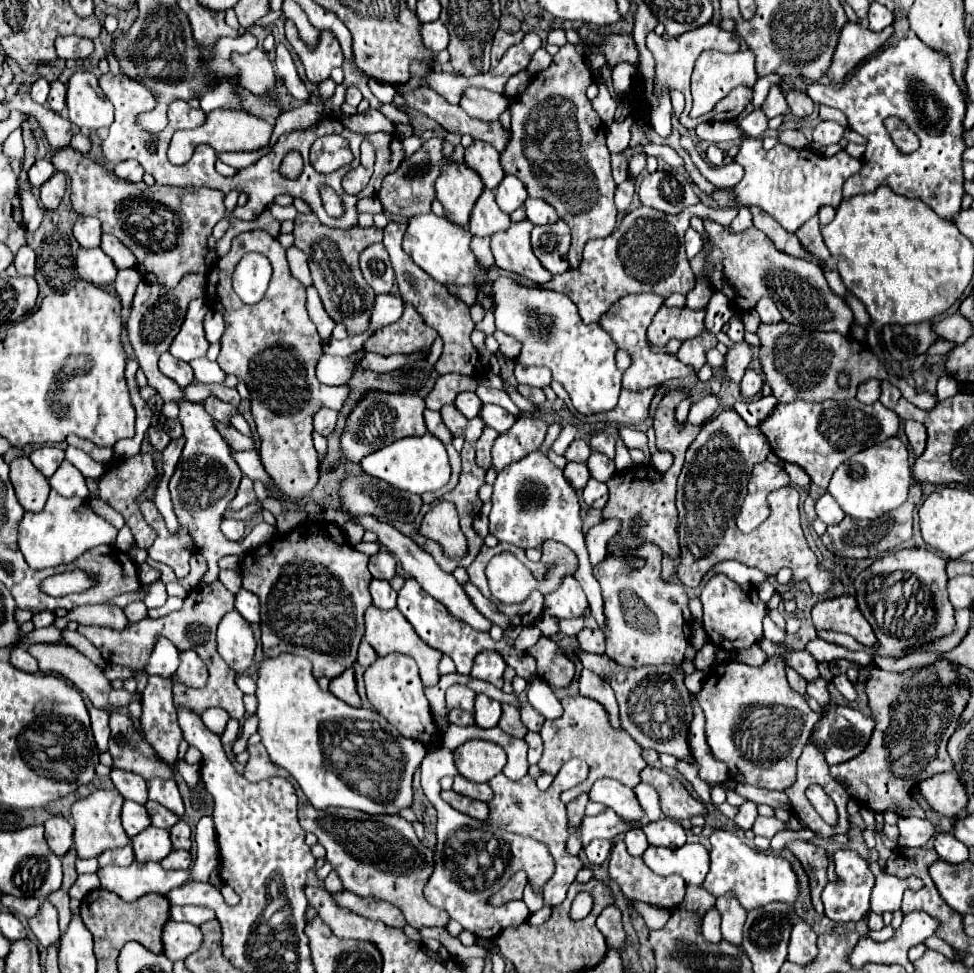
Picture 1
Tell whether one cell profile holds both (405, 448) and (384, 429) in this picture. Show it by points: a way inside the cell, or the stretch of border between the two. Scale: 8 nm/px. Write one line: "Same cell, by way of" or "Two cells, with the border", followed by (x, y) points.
Two cells, with the border (360, 463), (366, 455), (371, 455), (374, 451), (387, 447), (390, 443), (395, 443), (400, 439), (404, 439), (404, 437), (422, 436), (427, 432)

